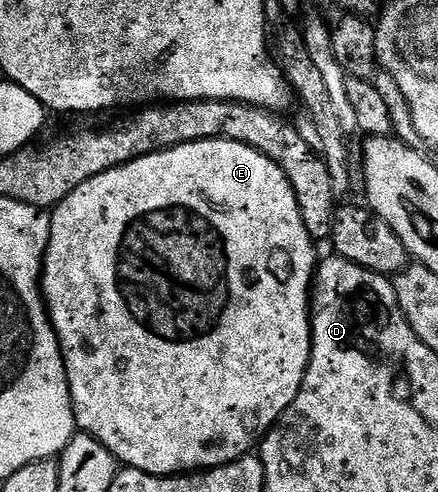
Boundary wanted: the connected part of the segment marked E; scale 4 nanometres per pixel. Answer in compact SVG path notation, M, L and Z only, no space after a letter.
M201 140L188 142L163 152L153 152L147 156L136 158L127 164L116 166L112 170L104 170L104 174L96 174L96 178L88 178L84 186L76 186L68 198L64 198L49 213L50 237L46 253L42 259L42 279L40 287L42 299L46 306L46 314L50 317L50 325L58 339L62 351L62 361L66 367L66 377L70 387L70 401L74 407L74 423L85 435L96 438L117 458L119 465L146 472L149 476L173 476L175 474L193 474L207 468L219 468L241 456L253 453L260 441L277 420L292 406L300 386L304 382L304 374L310 361L310 289L314 282L314 273L320 263L320 255L316 249L316 241L308 234L308 226L304 226L304 218L300 214L300 206L296 202L296 194L292 190L292 182L288 182L288 174L272 162L272 158L264 158L260 150L252 150L252 146L244 146L244 142L231 140Z

